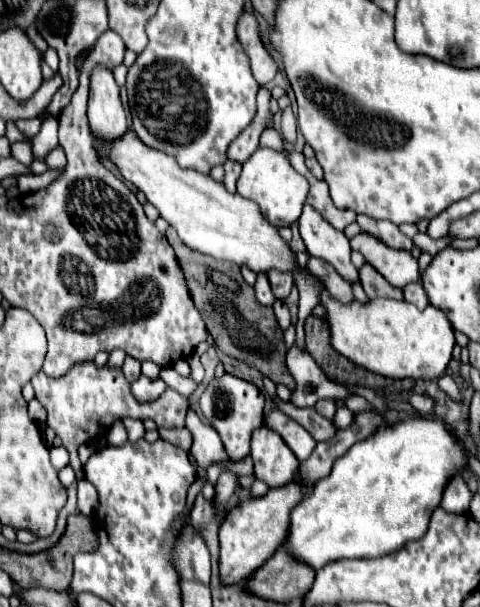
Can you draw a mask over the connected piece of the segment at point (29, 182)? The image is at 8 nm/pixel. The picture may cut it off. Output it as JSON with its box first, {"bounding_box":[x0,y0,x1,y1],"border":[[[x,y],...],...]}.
{"bounding_box":[17,168,63,194],"border":[[[63,168],[61,170],[51,170],[51,172],[45,172],[45,174],[39,174],[39,176],[35,176],[35,174],[31,174],[31,176],[17,176],[17,180],[19,180],[19,188],[21,188],[21,192],[23,194],[27,194],[27,192],[37,192],[37,190],[41,190],[41,188],[47,188],[51,182],[55,182],[59,176],[63,174]]]}

